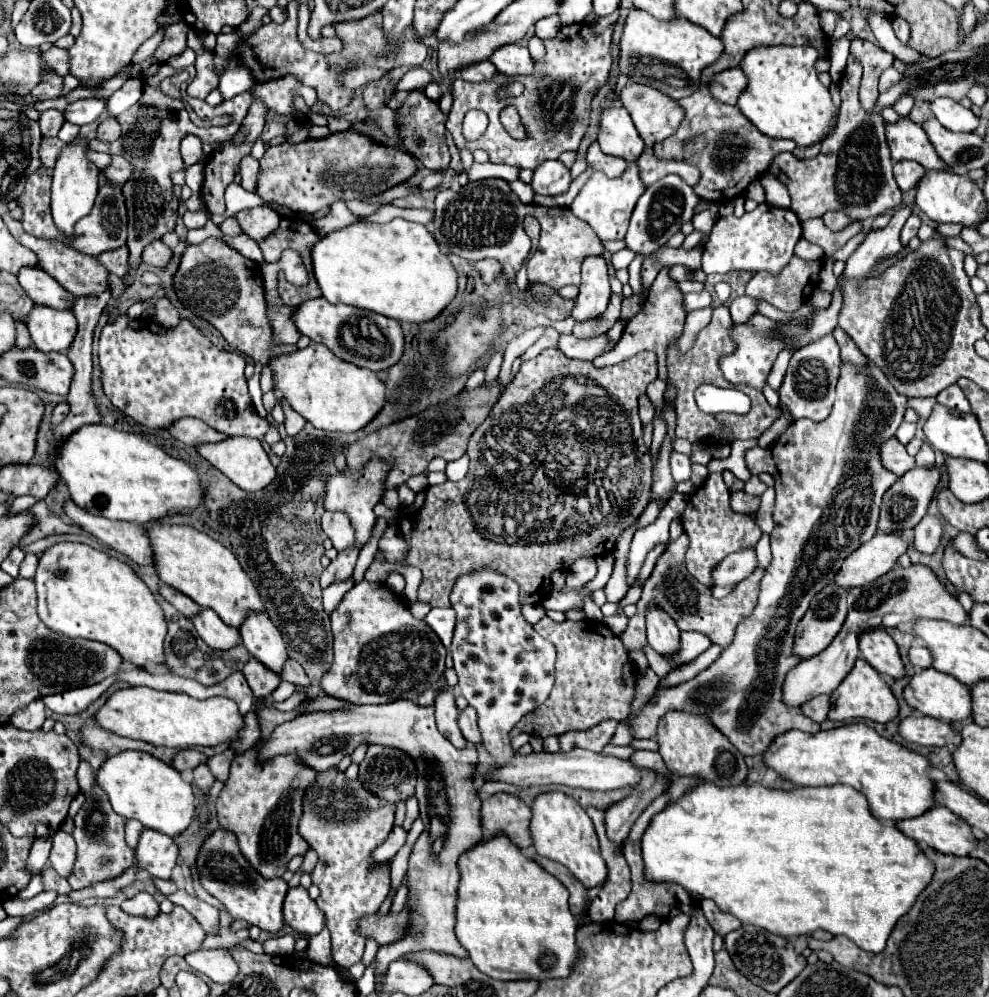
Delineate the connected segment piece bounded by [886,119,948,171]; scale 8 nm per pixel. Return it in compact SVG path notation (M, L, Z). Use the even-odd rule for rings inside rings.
M900 119L898 123L886 123L888 145L892 151L894 161L916 161L926 169L940 169L946 171L948 165L936 157L936 149L928 141L928 135L922 127L912 123L910 119Z

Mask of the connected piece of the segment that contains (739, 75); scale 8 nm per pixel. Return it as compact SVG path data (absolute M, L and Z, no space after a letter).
M740 67L728 69L728 71L714 77L714 81L710 85L710 93L712 93L712 97L716 97L722 103L736 105L740 93L744 91L746 81L748 79L744 77L744 71Z

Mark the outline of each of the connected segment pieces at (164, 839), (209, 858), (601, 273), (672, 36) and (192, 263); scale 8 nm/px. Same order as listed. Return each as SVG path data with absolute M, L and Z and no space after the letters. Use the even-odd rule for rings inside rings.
M144 829L140 835L140 843L136 847L136 857L138 865L152 873L152 877L170 881L172 869L178 863L178 845L172 837L160 831Z
M218 829L212 837L206 839L200 855L198 855L198 871L200 871L200 883L204 889L214 895L224 909L234 919L244 919L250 925L260 927L268 933L278 933L284 929L284 915L282 915L282 903L288 891L288 883L284 879L264 879L260 877L248 861L244 861L244 855L240 853L236 845L236 837L224 829Z
M586 257L582 263L582 283L580 293L574 299L572 319L576 323L596 319L604 313L610 301L610 281L608 281L608 263L602 257Z
M632 9L620 41L620 69L628 79L650 85L678 101L682 97L690 97L698 89L696 85L700 85L702 71L710 67L722 51L722 41L712 37L700 25L692 25L682 17L664 23L650 17L646 11Z
M216 237L206 239L200 245L190 245L182 255L180 269L174 277L174 287L180 301L198 317L212 323L228 345L254 361L266 365L268 357L276 357L280 351L296 349L294 345L272 345L272 329L266 317L264 281L260 265L240 255L236 249L218 241Z

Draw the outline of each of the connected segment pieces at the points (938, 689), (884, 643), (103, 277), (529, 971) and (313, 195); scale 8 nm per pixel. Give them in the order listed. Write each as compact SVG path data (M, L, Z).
M924 669L918 671L910 683L904 689L904 697L906 701L920 713L934 717L934 719L942 719L942 721L966 721L972 717L972 697L970 697L970 687L962 685L960 681L956 681L952 675L944 675L936 669Z
M882 629L862 633L860 653L880 675L886 675L890 679L902 679L906 675L894 639Z
M4 213L2 219L4 219L8 231L12 233L12 237L16 237L16 241L18 241L20 245L32 249L32 251L38 255L38 259L40 259L40 267L42 267L48 275L52 275L52 277L54 277L66 291L70 291L72 295L76 295L76 297L98 296L110 288L109 273L104 266L98 263L97 257L78 253L78 251L66 247L64 243L52 243L52 241L36 239L36 237L28 235L28 233L22 229L20 221L14 221L8 213Z
M502 835L466 851L464 857L460 857L458 867L462 879L458 887L456 937L468 951L476 969L500 981L564 979L572 973L574 961L580 957L576 945L578 921L568 909L568 889L564 889L556 877L544 873L536 861L524 857L520 849Z
M348 129L326 139L308 139L302 143L282 143L268 147L260 159L258 195L276 201L296 213L318 213L334 201L368 201L400 183L406 183L418 171L416 161L408 153L384 147L370 137Z

